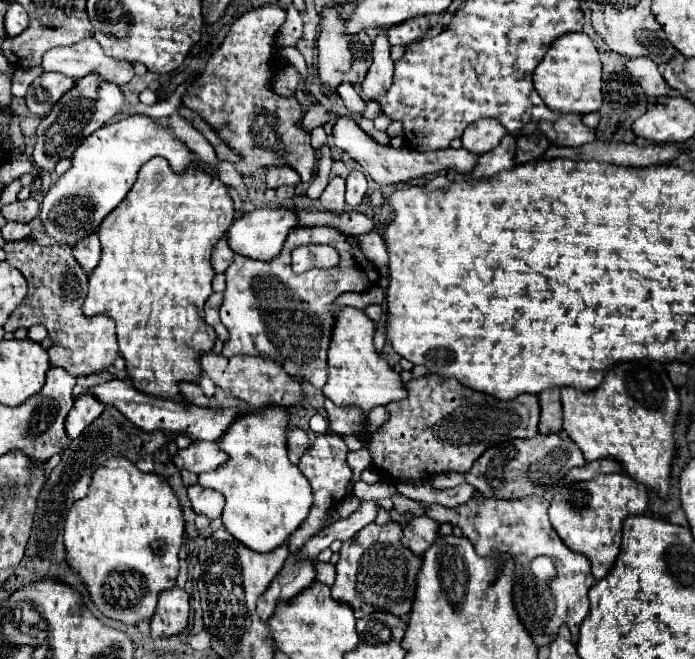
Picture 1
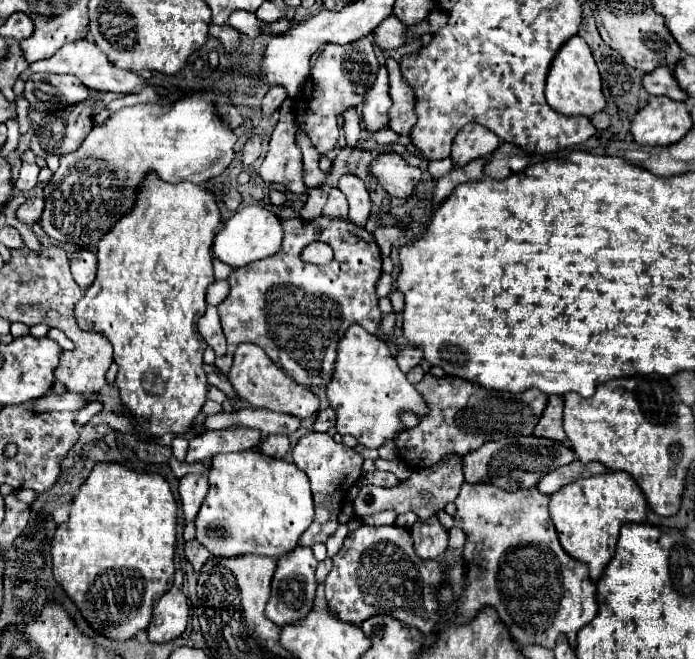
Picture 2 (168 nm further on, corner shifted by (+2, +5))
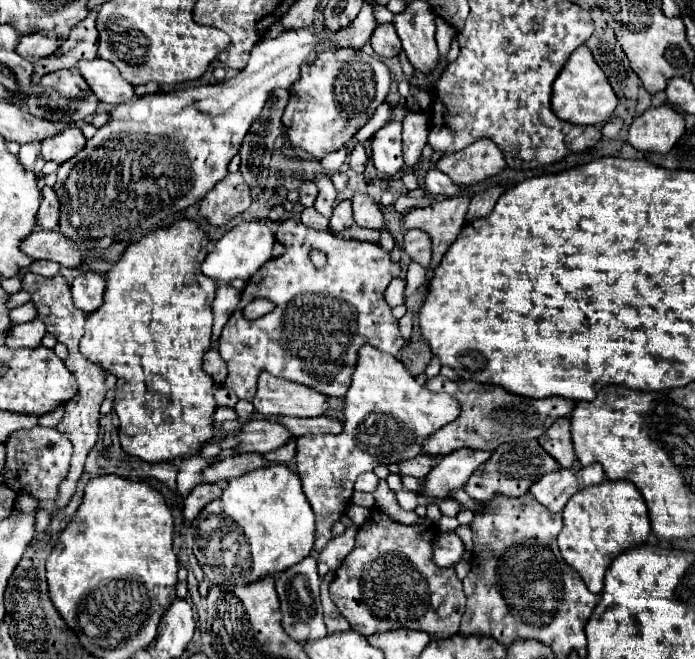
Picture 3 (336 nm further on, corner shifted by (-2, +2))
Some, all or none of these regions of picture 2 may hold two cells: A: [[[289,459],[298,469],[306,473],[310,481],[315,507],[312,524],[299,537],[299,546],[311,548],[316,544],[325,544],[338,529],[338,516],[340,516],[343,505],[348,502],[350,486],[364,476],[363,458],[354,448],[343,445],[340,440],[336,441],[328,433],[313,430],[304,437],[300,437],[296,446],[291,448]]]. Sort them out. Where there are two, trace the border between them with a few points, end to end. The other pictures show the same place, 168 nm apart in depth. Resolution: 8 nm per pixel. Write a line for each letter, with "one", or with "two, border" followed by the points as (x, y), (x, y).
A: one

